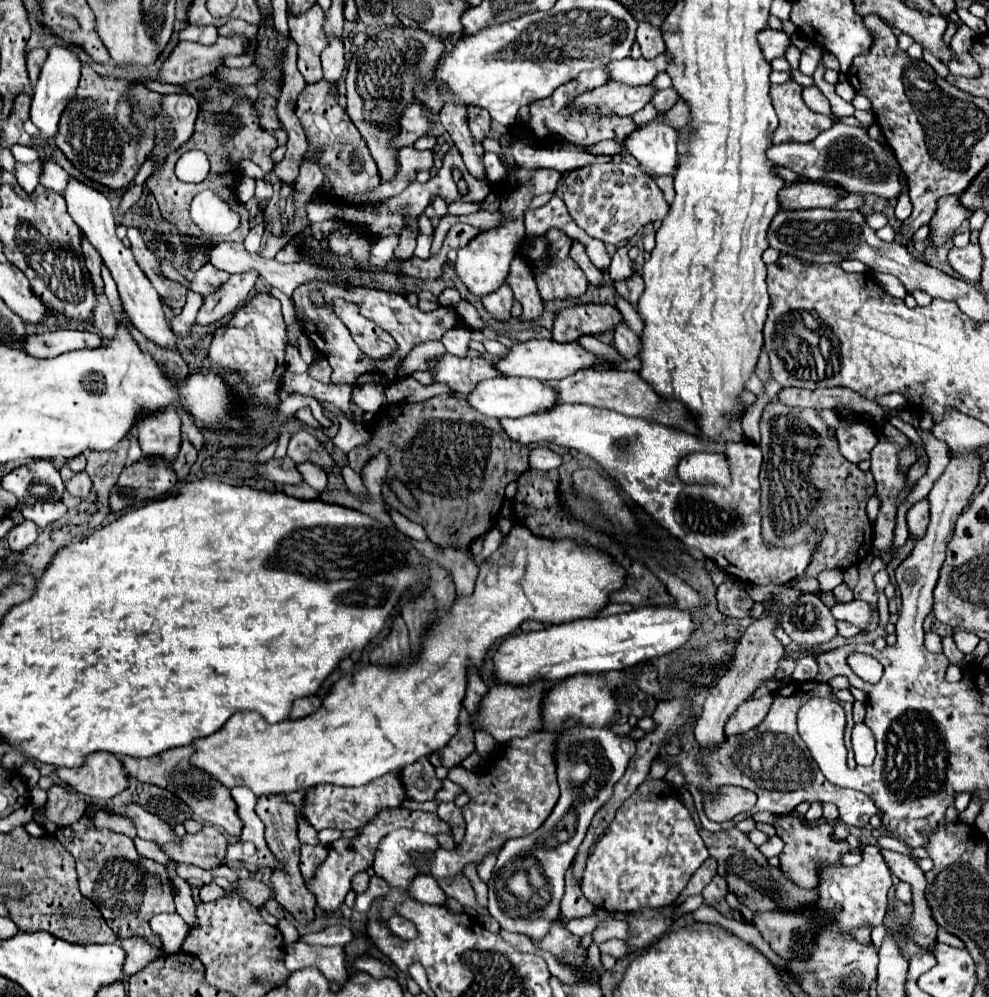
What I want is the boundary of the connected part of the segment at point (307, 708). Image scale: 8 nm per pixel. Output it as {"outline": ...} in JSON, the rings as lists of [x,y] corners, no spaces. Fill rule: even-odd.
{"outline":[[[310,696],[310,698],[300,698],[300,700],[294,700],[294,706],[290,710],[290,718],[304,718],[312,712],[316,712],[320,708],[322,700],[318,696]]]}

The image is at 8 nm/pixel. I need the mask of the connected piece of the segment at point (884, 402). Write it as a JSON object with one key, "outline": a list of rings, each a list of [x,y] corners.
{"outline":[[[890,393],[887,395],[878,396],[875,398],[875,401],[880,406],[887,406],[890,409],[907,405],[906,397],[900,393]]]}

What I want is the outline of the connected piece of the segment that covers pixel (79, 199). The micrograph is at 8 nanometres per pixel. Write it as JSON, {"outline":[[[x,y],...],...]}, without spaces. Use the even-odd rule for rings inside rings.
{"outline":[[[70,180],[66,192],[64,192],[64,198],[66,198],[66,204],[68,204],[68,214],[72,216],[72,220],[78,224],[78,228],[82,230],[82,234],[90,240],[90,244],[98,250],[104,266],[110,270],[114,282],[118,284],[118,292],[120,292],[120,298],[122,298],[122,304],[124,304],[124,310],[126,314],[130,316],[132,324],[150,340],[154,340],[158,346],[164,346],[164,348],[170,348],[170,350],[176,350],[176,336],[172,334],[172,330],[168,328],[166,324],[166,318],[164,318],[164,310],[162,310],[162,300],[158,296],[158,292],[154,290],[154,286],[150,284],[150,280],[146,278],[146,274],[140,270],[140,266],[136,264],[130,248],[126,248],[114,228],[116,228],[116,222],[114,222],[114,214],[112,214],[112,206],[110,206],[110,200],[96,188],[84,184],[84,182],[78,182],[78,180]]]}

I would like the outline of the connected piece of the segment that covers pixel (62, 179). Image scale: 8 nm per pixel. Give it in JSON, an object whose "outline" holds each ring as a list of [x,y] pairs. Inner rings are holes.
{"outline":[[[42,156],[42,176],[40,185],[63,194],[69,180],[68,173],[48,156]]]}

